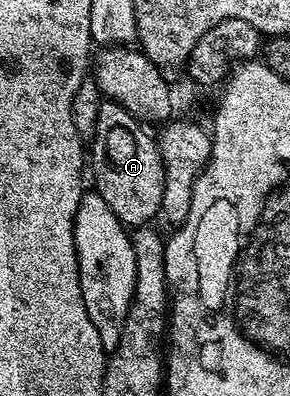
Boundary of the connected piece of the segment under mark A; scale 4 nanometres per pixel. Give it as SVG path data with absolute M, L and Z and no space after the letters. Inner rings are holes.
M103 100L96 118L95 135L88 149L88 169L94 172L93 188L112 207L116 219L120 219L127 227L142 227L162 212L162 196L164 195L164 163L158 150L158 142L149 137L141 129L139 118L135 117L124 106L113 100Z

